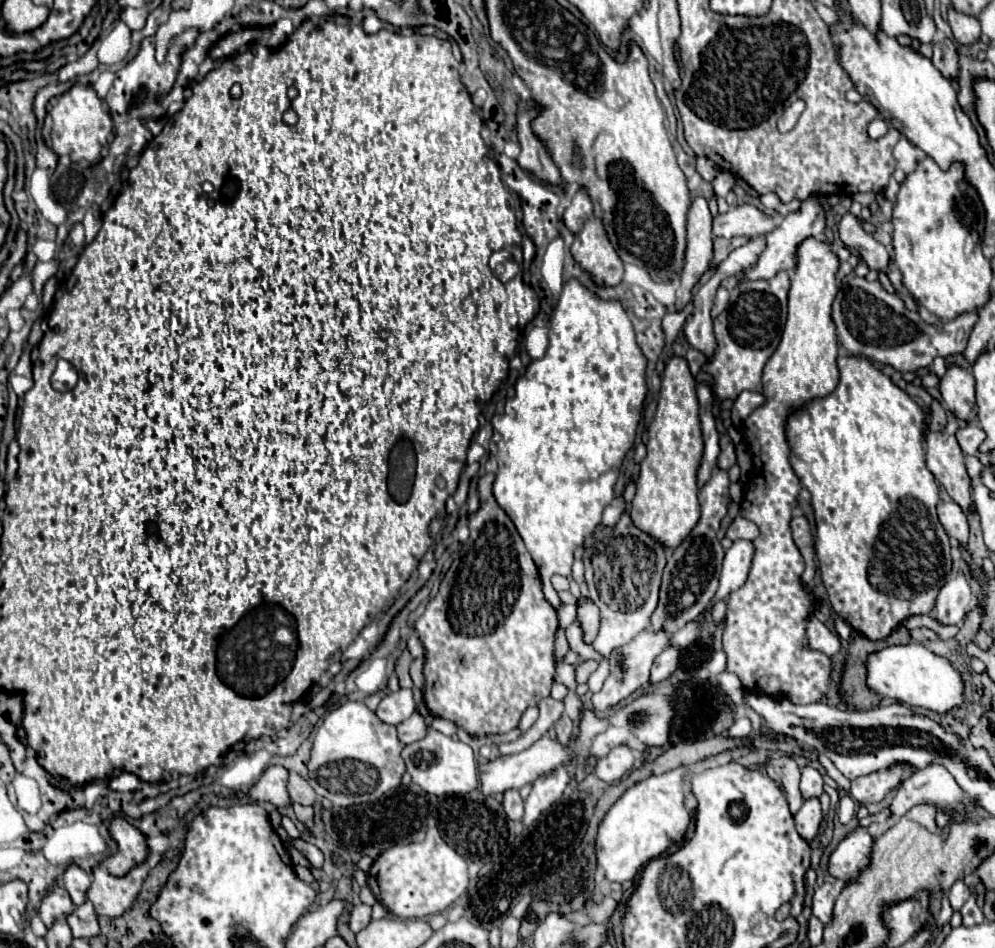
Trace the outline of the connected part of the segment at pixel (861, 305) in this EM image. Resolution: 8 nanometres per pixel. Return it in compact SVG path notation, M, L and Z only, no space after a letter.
M850 276L836 294L832 304L832 320L836 324L840 344L850 354L890 364L898 372L914 372L928 368L936 356L948 358L964 352L978 316L974 312L966 312L954 320L932 326L922 320L918 312L908 310L898 294L888 294L878 280L868 282L866 278Z

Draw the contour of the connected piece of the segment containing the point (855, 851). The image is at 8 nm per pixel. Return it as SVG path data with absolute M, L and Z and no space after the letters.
M858 826L854 832L846 834L844 840L840 840L836 850L830 854L830 874L846 884L858 880L858 874L870 866L872 848L874 838L868 834L868 828Z

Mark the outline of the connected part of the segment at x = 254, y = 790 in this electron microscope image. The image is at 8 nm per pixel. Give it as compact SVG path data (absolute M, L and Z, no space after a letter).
M270 766L260 780L250 788L248 798L254 802L270 802L276 808L284 808L290 804L288 792L286 792L286 776L288 770L284 766Z

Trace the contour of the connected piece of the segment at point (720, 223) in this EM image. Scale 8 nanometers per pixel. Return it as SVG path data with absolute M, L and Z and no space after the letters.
M750 204L730 208L726 214L714 216L712 222L712 234L722 238L732 238L732 236L754 238L768 234L774 228L776 228L776 220L770 214L764 214L762 210Z

